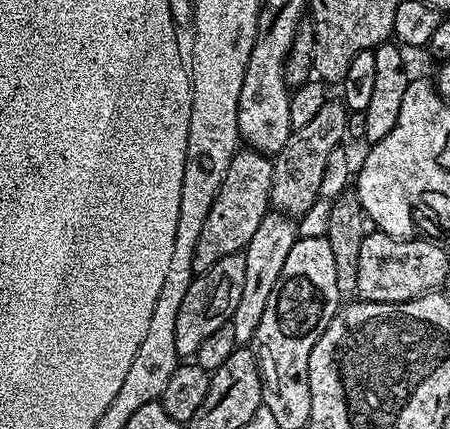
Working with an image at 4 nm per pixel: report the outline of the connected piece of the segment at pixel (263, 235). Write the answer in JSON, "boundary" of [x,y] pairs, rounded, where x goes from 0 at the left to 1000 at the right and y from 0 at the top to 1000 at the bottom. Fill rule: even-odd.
{"boundary":[[[593,492],[578,529],[569,529],[560,557],[551,557],[542,583],[547,604],[542,678],[533,685],[533,706],[524,706],[524,725],[509,744],[529,800],[564,795],[564,774],[578,762],[578,744],[587,744],[587,716],[596,716],[596,697],[618,667],[622,632],[631,632],[640,585],[649,585],[662,557],[664,543],[656,508],[638,506],[636,499],[616,492]]]}

